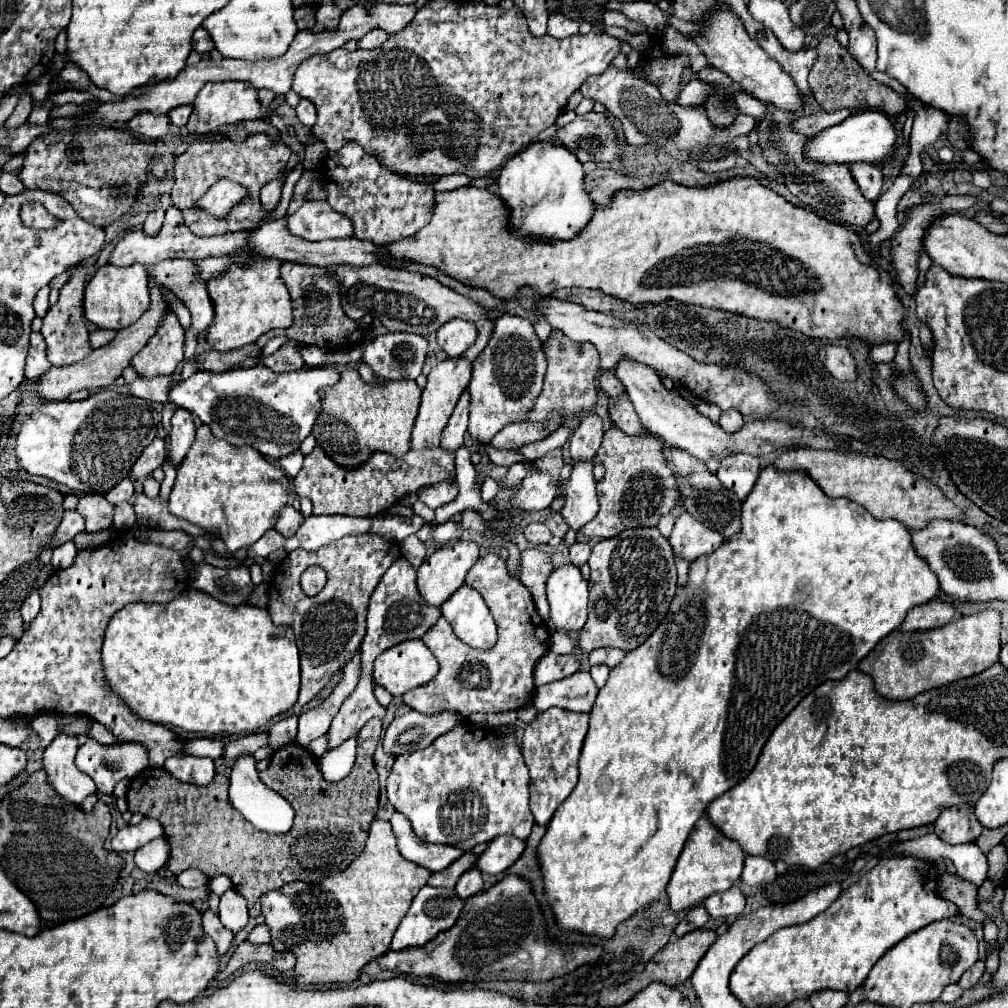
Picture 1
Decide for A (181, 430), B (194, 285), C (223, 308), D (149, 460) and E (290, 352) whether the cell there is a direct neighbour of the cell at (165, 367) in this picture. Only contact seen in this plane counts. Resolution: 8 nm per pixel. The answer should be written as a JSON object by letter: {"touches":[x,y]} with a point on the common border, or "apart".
{"A":"apart","B":{"touches":[184,345]},"C":"apart","D":"apart","E":"apart"}

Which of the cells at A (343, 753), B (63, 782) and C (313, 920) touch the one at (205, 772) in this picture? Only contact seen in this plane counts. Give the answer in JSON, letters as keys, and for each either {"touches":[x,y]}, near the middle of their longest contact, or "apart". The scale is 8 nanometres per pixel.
{"A":"apart","B":"apart","C":"apart"}

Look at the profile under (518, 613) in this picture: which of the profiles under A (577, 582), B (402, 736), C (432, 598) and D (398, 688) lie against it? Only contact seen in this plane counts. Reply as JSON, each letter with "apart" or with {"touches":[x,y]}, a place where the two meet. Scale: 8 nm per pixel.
{"A":{"touches":[546,628]},"B":{"touches":[439,711]},"C":{"touches":[469,569]},"D":{"touches":[435,673]}}

